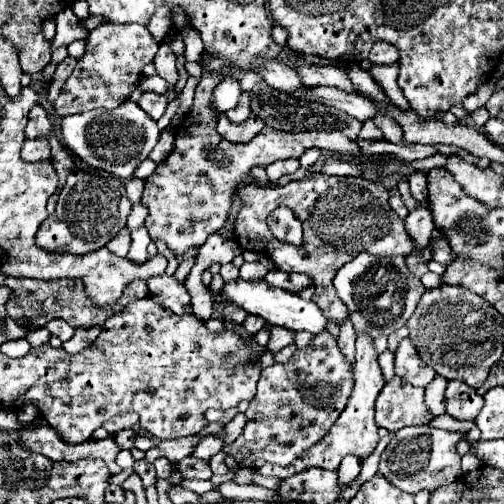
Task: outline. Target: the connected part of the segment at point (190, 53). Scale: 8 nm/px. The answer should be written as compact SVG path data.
M186 26L181 31L181 36L185 44L185 59L190 62L197 62L200 60L200 56L204 51L204 44L201 40L201 37L198 31Z

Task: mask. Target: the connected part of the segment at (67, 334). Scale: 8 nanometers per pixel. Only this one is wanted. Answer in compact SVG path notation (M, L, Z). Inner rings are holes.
M50 320L50 322L46 324L46 328L50 330L50 334L58 336L60 340L70 340L72 334L74 334L74 328L72 328L66 320Z

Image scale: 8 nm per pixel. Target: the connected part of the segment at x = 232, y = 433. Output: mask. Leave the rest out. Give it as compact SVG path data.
M236 414L228 424L226 424L226 428L224 428L224 432L226 432L226 438L224 438L224 444L230 444L230 442L234 442L240 434L242 434L242 430L244 430L244 424L246 424L246 418L244 418L244 414Z

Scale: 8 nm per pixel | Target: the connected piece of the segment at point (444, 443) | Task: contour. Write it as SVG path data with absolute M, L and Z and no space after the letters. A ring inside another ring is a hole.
M410 426L396 432L380 458L380 474L396 488L416 494L420 490L434 492L444 484L452 484L460 472L460 456L456 452L456 440L464 434L438 430L430 426Z

